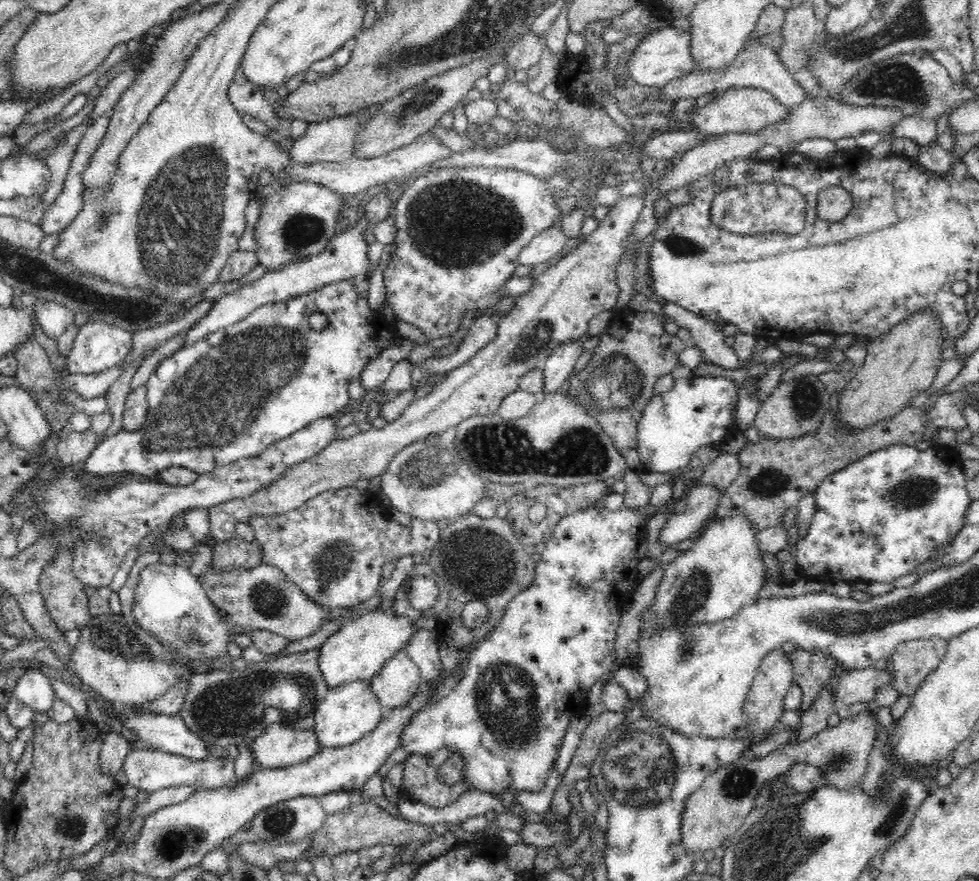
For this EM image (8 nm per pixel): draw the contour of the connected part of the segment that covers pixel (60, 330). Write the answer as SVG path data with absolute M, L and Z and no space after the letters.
M37 299L33 301L32 305L35 309L39 326L50 339L58 338L74 323L76 313L68 307L44 299Z

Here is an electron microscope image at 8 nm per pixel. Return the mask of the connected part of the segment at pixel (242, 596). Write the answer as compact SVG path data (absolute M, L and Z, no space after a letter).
M260 564L255 568L244 570L224 570L224 572L215 572L212 567L208 572L202 574L199 583L207 592L210 600L229 616L232 625L238 624L244 630L269 630L278 636L291 641L298 641L307 636L312 636L328 620L328 612L322 608L316 601L310 600L302 589L294 584L280 568Z

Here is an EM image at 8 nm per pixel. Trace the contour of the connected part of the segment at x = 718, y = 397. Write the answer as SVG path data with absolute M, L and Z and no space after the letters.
M690 376L675 380L670 391L653 396L638 424L641 470L677 475L701 446L718 446L735 424L730 409L738 402L739 385L722 376Z

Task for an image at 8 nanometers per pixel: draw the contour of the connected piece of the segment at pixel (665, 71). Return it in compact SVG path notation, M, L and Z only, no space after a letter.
M670 25L642 38L638 42L638 46L630 49L628 53L626 69L628 69L632 81L642 86L662 88L666 87L668 82L693 73L696 70L696 59L692 57L691 40L690 31L673 28Z

